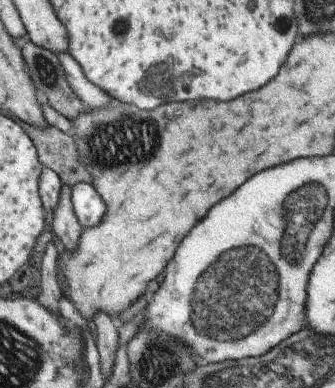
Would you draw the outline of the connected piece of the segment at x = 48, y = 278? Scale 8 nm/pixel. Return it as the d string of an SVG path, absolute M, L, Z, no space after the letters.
M54 238L47 243L42 259L41 292L38 301L53 313L59 313L58 301L61 298L61 290L56 279L56 264L58 252Z

